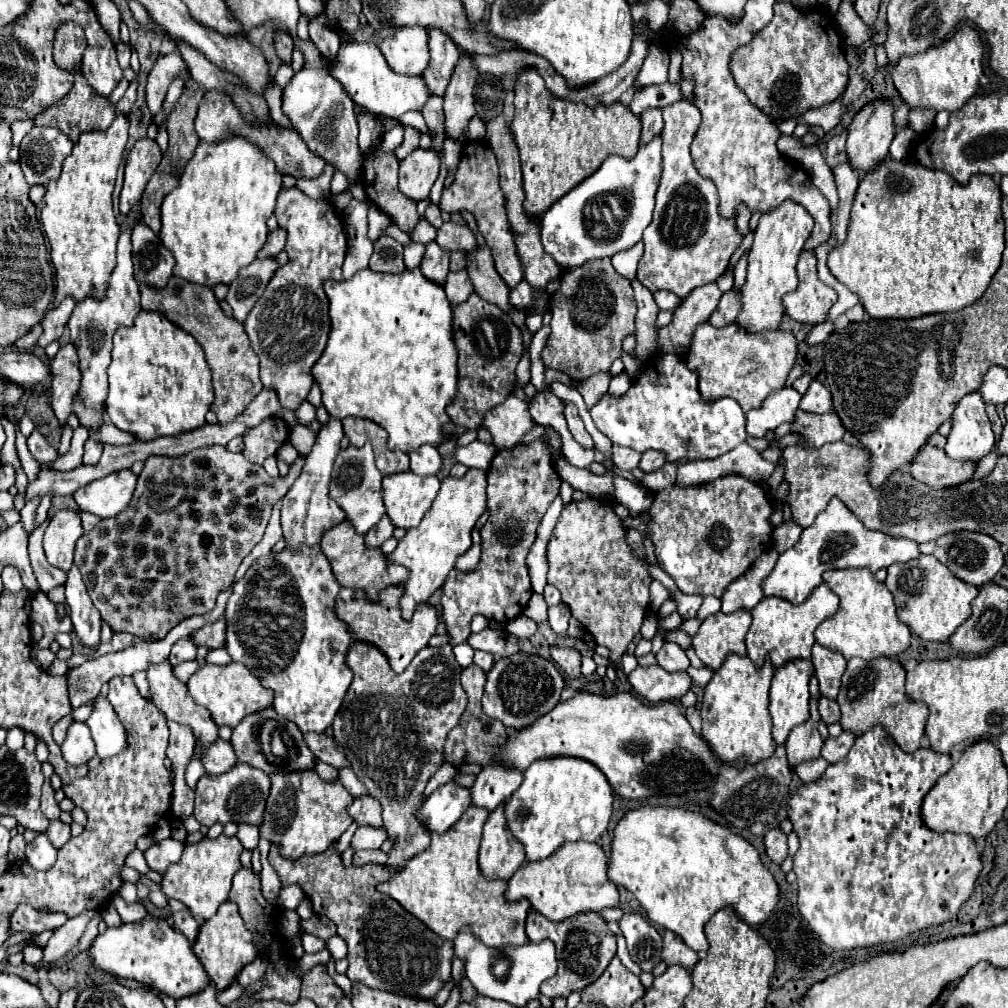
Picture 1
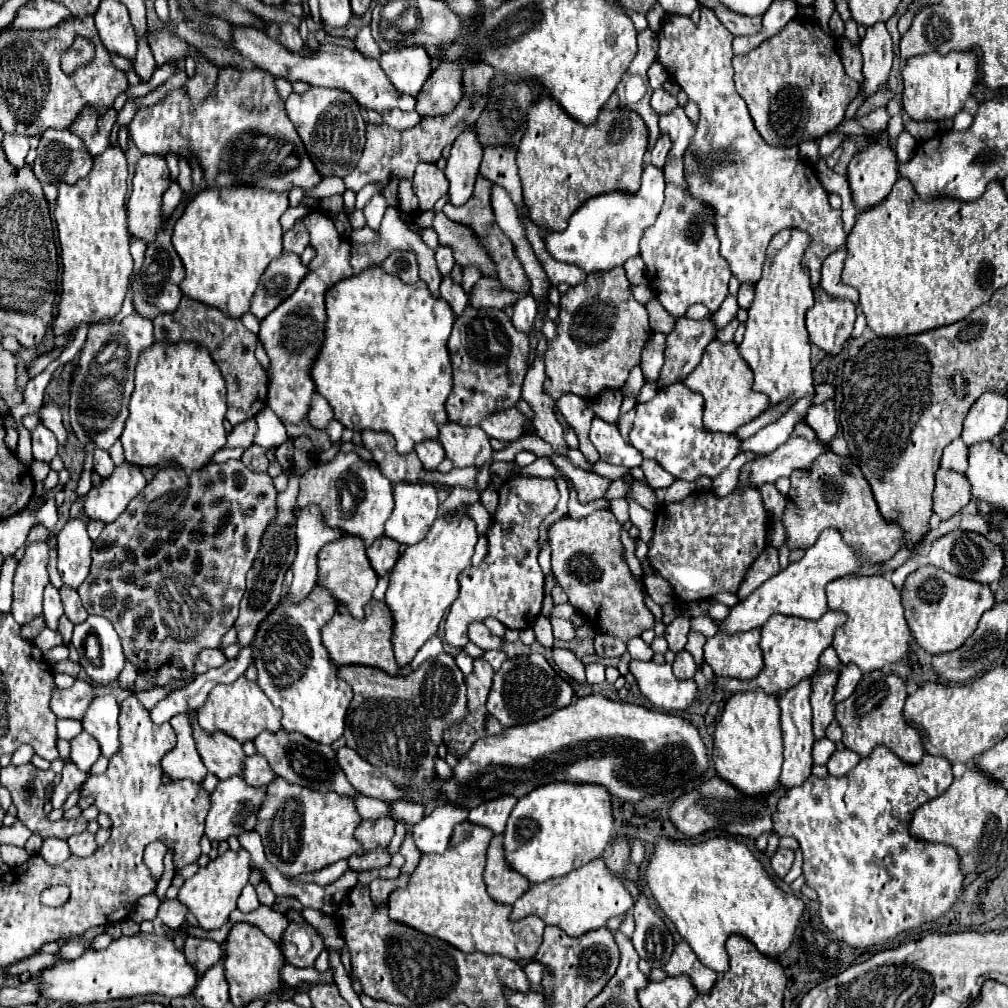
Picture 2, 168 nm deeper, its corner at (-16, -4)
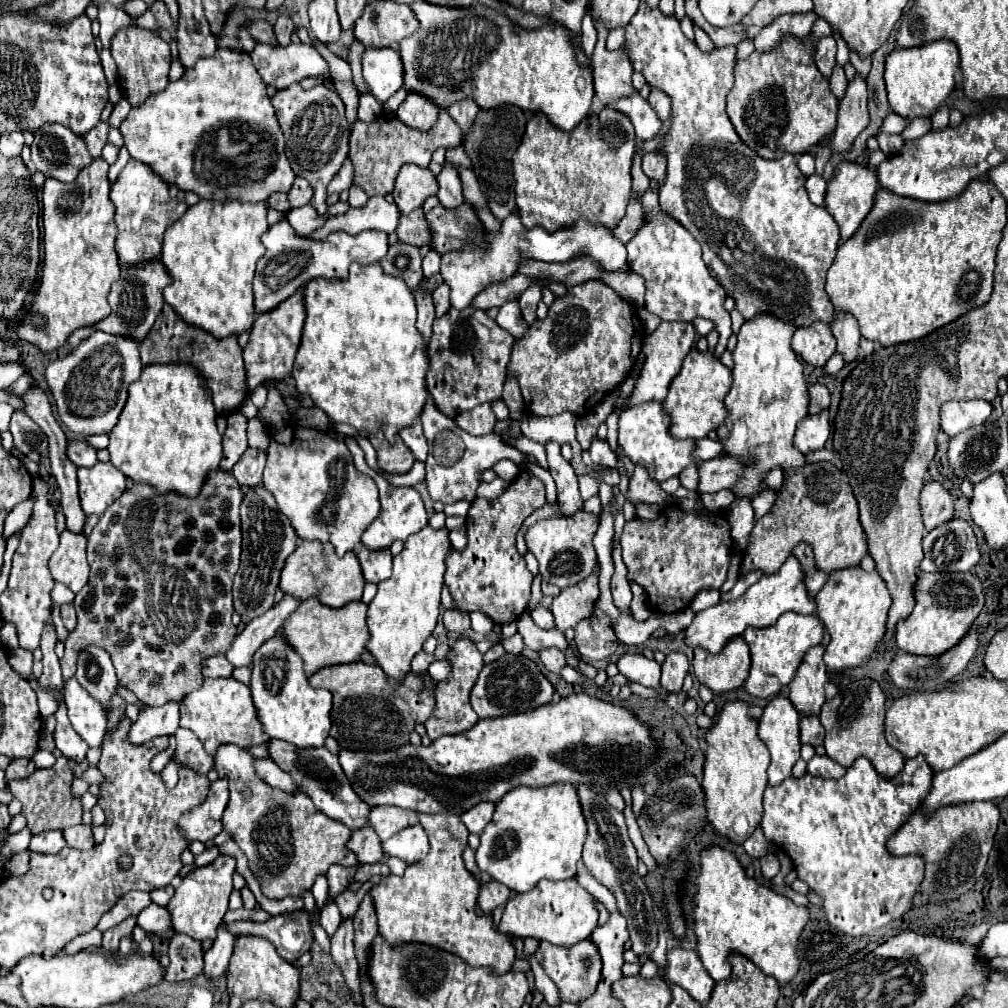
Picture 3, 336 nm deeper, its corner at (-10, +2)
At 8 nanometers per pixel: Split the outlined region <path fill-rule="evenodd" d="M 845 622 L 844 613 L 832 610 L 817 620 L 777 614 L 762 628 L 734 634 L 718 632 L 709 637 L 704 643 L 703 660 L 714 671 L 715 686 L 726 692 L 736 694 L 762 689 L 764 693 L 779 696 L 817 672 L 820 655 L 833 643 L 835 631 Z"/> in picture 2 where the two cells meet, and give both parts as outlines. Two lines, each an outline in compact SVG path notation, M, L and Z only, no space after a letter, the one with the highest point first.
M824 613L820 619L809 620L801 617L790 617L777 614L770 617L761 628L760 648L763 652L763 669L760 674L750 680L715 677L715 686L726 692L736 694L744 691L762 689L764 693L779 696L783 691L788 691L803 679L809 679L817 672L818 660L823 651L833 643L835 631L846 622L844 613Z
M761 628L739 632L734 634L723 634L718 632L709 637L704 643L704 662L707 663L715 677L733 678L738 680L750 680L760 674L763 669L763 652L760 648Z

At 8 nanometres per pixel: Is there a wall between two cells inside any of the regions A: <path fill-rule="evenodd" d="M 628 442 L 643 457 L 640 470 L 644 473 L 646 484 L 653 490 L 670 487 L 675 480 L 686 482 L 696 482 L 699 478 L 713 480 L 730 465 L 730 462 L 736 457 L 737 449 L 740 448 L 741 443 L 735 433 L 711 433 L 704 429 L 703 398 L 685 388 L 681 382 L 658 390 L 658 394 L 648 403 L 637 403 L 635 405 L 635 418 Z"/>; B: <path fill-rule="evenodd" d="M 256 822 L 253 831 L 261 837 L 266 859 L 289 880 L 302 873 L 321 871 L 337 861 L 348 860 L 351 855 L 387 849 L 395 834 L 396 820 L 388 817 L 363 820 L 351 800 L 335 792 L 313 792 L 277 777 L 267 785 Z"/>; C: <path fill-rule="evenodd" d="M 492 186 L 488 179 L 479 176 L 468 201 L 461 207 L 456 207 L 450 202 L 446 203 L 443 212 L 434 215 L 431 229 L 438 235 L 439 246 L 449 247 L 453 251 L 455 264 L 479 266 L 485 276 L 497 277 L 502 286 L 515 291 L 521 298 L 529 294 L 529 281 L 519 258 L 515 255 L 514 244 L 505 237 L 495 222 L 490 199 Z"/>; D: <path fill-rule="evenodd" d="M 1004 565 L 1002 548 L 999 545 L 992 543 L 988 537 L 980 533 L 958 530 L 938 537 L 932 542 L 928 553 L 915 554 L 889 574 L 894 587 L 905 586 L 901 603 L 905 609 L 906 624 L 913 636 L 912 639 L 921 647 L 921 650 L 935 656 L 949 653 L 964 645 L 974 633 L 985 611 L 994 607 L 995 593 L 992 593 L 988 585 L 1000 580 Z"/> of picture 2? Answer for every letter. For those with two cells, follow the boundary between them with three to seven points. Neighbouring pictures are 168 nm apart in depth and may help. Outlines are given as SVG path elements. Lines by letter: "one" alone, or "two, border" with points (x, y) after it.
A: two, border (643, 459), (655, 460), (675, 479)
B: two, border (362, 819), (354, 830), (354, 836), (362, 852)
C: two, border (443, 212), (451, 220), (460, 222), (471, 230), (484, 247), (496, 276)
D: two, border (904, 584), (904, 580), (916, 568), (929, 564), (951, 574), (976, 580), (987, 585)

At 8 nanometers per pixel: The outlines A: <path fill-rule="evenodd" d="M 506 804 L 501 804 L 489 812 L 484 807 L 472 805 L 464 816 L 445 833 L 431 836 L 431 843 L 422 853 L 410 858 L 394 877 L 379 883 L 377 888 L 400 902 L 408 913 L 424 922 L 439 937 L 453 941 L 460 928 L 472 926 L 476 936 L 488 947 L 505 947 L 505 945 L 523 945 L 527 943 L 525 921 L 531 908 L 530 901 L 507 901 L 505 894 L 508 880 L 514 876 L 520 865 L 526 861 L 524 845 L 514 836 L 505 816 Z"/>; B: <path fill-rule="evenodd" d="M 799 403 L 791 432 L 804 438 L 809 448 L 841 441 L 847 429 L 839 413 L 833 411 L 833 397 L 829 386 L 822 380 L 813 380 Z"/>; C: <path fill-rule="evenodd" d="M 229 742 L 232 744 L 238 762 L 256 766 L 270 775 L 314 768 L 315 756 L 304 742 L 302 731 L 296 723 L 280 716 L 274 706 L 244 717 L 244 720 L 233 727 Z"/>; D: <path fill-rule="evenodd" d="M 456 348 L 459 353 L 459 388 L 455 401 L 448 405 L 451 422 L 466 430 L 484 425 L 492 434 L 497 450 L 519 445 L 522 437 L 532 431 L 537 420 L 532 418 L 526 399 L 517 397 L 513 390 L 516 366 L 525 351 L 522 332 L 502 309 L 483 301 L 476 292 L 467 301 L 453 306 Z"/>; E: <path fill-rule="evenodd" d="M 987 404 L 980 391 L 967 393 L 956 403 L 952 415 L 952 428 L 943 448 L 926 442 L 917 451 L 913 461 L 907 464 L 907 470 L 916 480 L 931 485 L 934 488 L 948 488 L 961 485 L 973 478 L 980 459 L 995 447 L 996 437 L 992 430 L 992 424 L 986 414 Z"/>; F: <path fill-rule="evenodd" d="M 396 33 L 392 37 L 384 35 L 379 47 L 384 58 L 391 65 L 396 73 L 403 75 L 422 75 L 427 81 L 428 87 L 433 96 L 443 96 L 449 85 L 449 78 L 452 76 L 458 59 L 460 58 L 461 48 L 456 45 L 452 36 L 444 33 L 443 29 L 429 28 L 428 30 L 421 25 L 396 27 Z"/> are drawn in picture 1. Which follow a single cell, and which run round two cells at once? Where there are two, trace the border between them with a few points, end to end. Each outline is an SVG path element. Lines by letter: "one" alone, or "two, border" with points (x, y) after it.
A: two, border (489, 812), (482, 827), (478, 848), (477, 861), (479, 869), (488, 878), (507, 880)
B: two, border (799, 410), (818, 413), (832, 410)
C: one
D: two, border (513, 392), (502, 403), (491, 408), (483, 416), (481, 424)
E: two, border (943, 447), (955, 459), (971, 459), (978, 462)
F: two, border (427, 30), (429, 61), (421, 72), (422, 74)

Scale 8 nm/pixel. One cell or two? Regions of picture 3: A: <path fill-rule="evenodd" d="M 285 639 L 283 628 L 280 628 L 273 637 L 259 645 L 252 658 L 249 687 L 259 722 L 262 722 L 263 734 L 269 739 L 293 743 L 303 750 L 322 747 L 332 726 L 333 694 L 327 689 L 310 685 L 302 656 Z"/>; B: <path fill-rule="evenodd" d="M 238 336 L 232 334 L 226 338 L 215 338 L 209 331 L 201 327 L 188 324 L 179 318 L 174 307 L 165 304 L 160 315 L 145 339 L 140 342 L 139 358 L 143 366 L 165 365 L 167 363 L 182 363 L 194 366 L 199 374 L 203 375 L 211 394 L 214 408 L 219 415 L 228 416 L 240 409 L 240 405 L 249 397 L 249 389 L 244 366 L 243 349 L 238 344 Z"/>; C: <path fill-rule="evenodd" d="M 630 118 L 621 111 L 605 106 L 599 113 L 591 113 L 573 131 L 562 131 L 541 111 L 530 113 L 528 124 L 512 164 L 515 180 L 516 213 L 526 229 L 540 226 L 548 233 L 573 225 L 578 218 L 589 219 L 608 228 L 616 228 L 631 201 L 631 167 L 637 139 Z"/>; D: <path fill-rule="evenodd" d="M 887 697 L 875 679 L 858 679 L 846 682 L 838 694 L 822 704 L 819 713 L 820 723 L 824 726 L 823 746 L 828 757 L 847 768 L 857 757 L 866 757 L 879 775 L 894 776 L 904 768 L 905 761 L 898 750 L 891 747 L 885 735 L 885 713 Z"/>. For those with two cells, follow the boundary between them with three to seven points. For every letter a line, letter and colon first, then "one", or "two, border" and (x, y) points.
A: one
B: one
C: one
D: one

